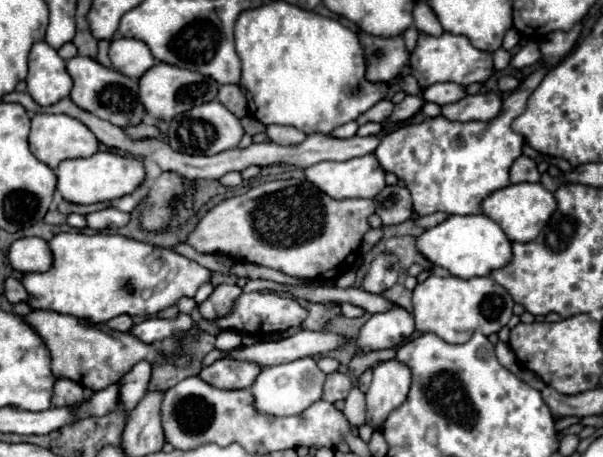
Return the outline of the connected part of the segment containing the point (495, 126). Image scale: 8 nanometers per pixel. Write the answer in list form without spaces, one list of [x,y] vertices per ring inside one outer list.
[[[576,24],[572,30],[550,32],[544,42],[540,42],[540,52],[544,60],[544,68],[534,70],[508,98],[502,102],[502,110],[490,122],[450,122],[442,116],[426,118],[420,124],[406,124],[392,132],[388,132],[374,156],[386,172],[396,174],[406,188],[412,192],[416,214],[478,214],[478,202],[490,194],[490,190],[498,190],[498,186],[508,186],[508,172],[514,162],[522,154],[524,138],[514,134],[510,128],[512,120],[522,114],[526,106],[526,98],[534,92],[540,80],[546,76],[546,66],[556,66],[562,56],[566,56],[576,40],[580,38],[582,24]]]

